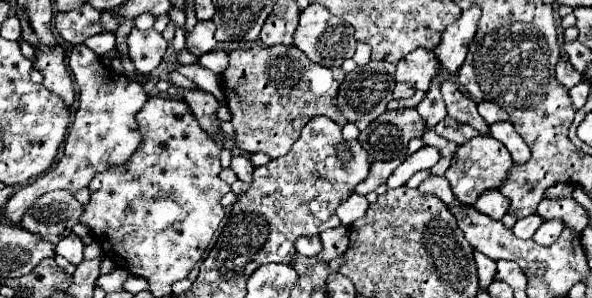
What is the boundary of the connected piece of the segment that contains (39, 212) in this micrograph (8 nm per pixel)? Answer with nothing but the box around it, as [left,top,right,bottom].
[23,190,83,244]

